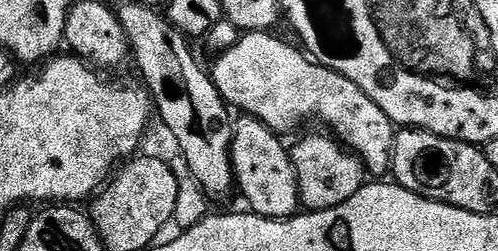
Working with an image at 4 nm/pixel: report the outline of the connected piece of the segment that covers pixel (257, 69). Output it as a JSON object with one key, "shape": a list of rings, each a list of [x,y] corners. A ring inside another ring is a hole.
{"shape":[[[271,32],[244,33],[237,44],[222,51],[216,57],[219,59],[209,66],[211,79],[224,103],[244,115],[260,118],[280,136],[287,136],[302,122],[316,118],[357,155],[368,175],[386,175],[391,168],[391,149],[397,133],[395,123],[353,84],[353,80],[345,80],[345,76],[325,68],[298,45],[290,46],[275,36]]]}

